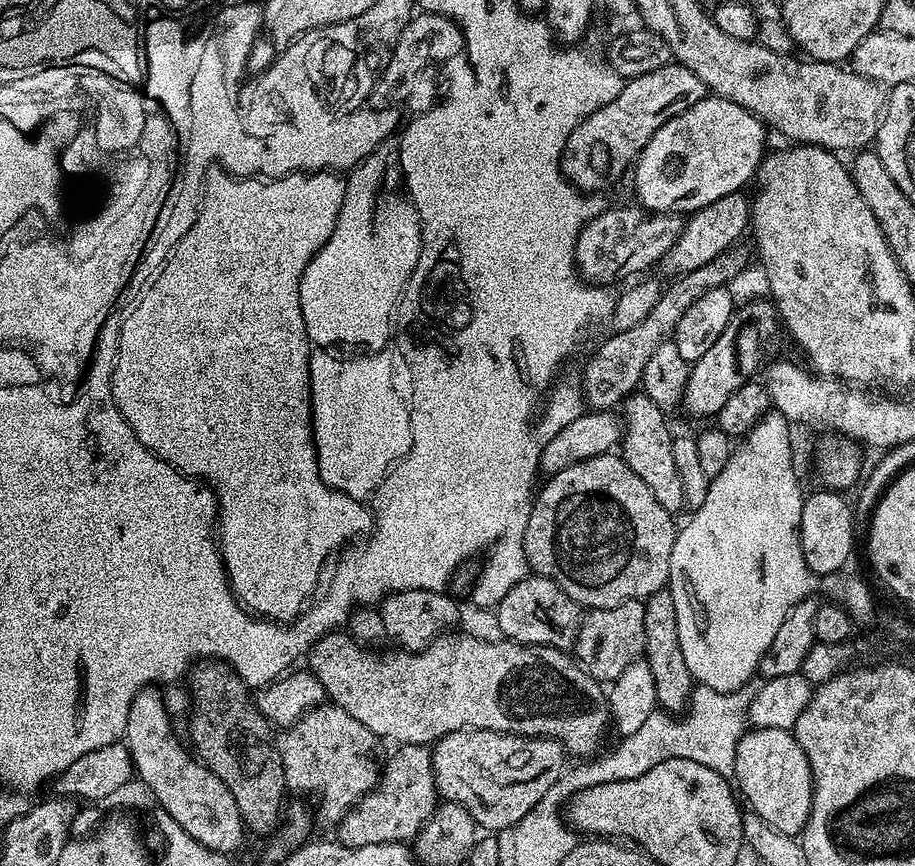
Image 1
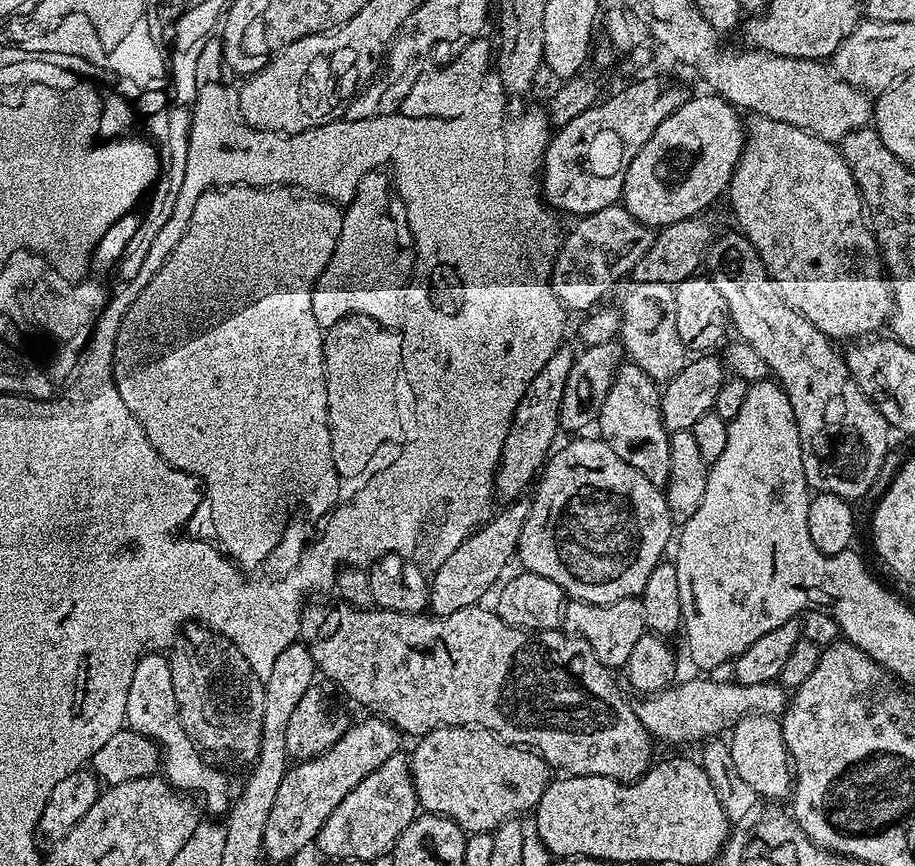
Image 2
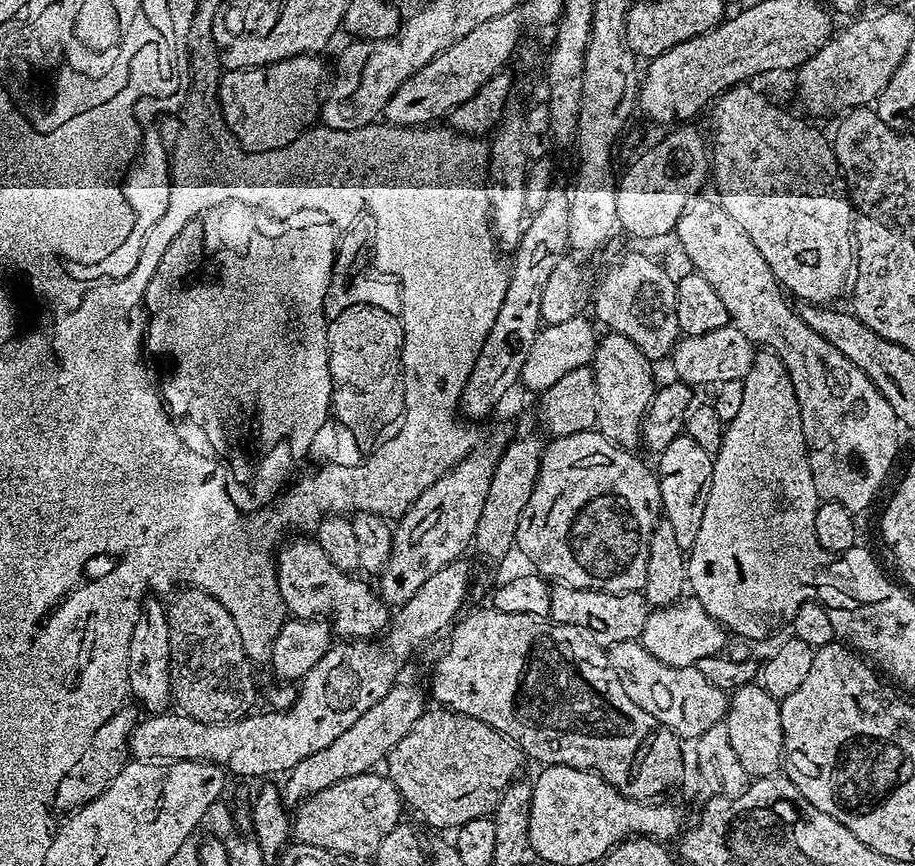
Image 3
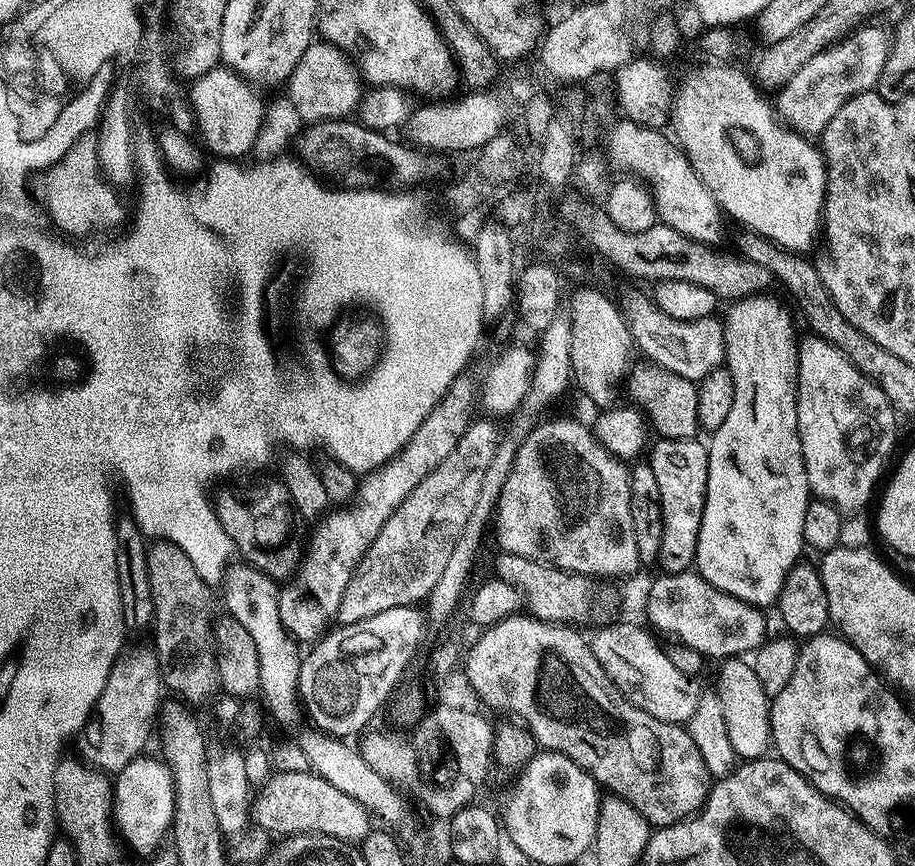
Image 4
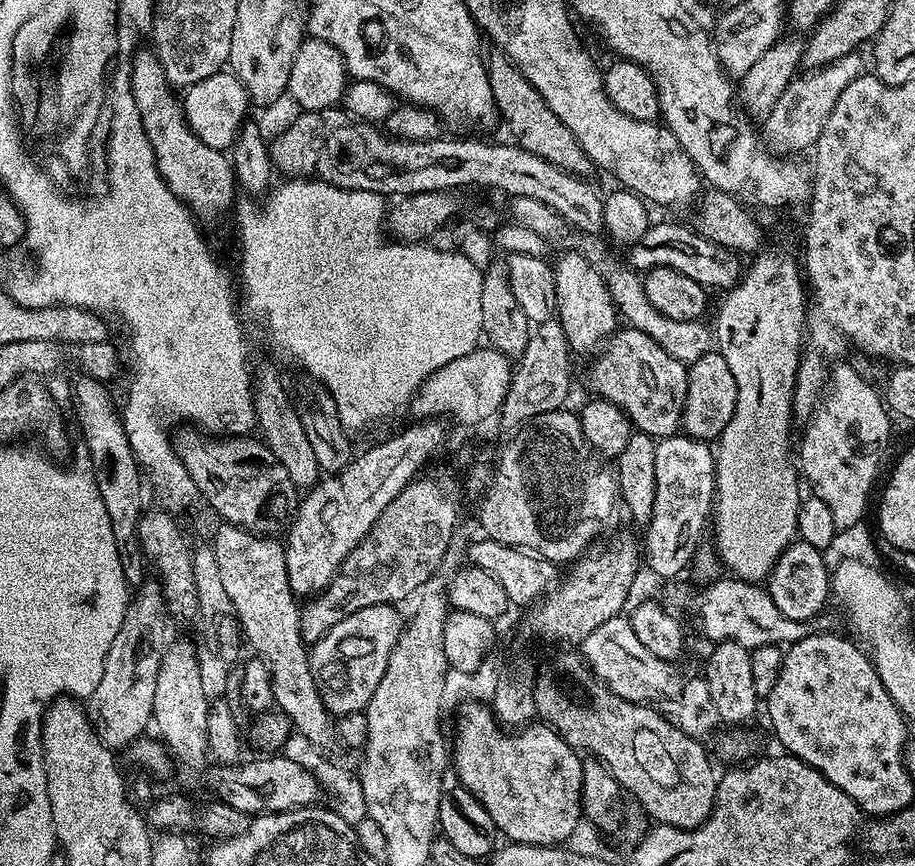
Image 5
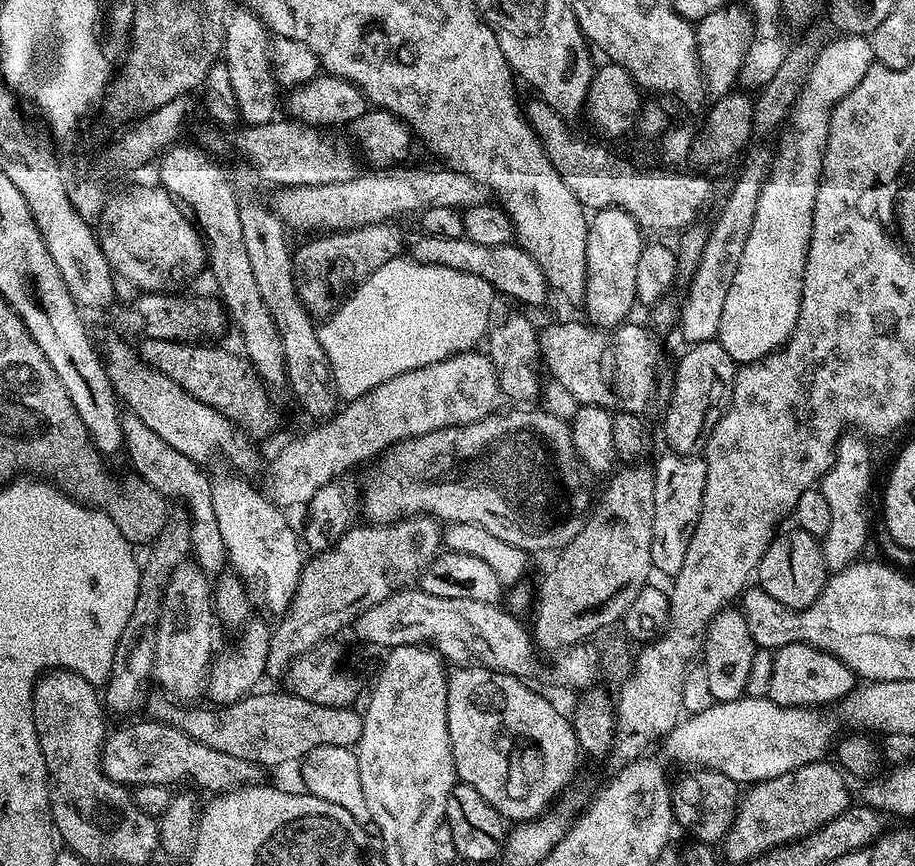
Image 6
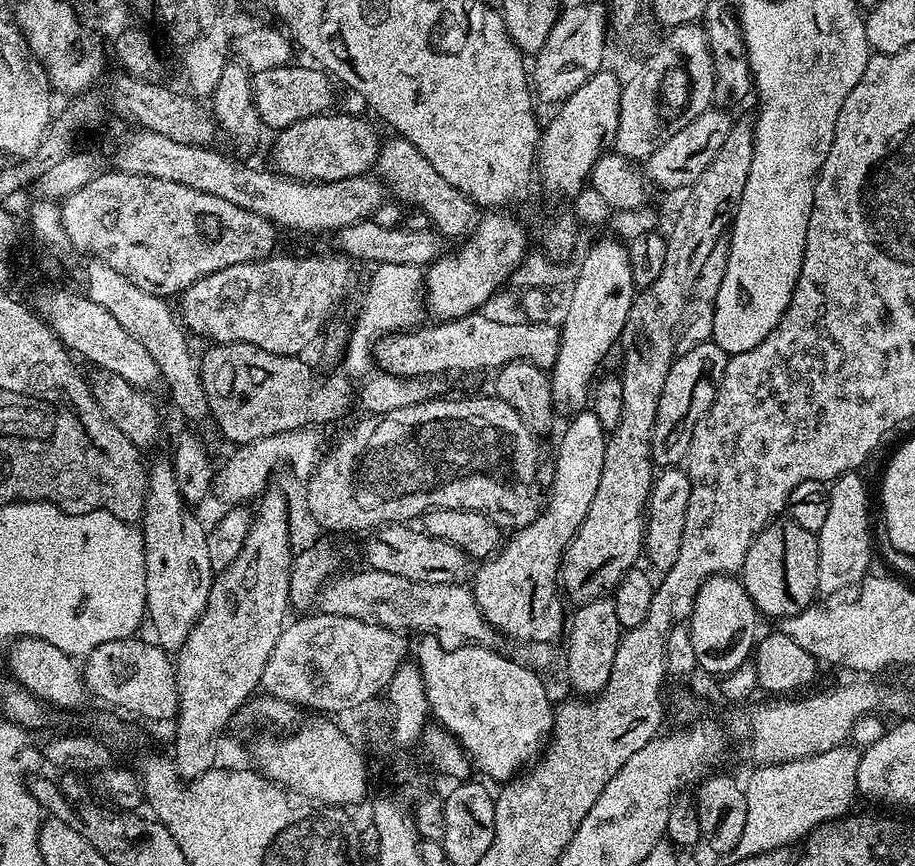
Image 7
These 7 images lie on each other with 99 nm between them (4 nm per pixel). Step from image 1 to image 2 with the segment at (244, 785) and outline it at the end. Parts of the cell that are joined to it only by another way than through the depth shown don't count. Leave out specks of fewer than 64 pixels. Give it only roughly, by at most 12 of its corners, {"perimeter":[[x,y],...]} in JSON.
{"perimeter":[[200,622],[167,653],[182,726],[255,761],[265,681]]}

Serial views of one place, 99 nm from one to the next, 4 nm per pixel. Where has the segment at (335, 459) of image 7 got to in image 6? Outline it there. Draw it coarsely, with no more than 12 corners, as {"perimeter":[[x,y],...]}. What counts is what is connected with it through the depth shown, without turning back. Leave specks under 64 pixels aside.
{"perimeter":[[489,414],[399,440],[364,520],[470,522],[529,554],[593,503],[572,429]]}

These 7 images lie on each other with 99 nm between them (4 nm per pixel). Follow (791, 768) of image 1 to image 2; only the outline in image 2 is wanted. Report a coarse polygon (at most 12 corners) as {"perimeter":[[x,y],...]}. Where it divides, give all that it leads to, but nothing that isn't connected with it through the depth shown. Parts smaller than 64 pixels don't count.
{"perimeter":[[775,716],[730,729],[734,770],[757,797],[787,801],[794,787]]}

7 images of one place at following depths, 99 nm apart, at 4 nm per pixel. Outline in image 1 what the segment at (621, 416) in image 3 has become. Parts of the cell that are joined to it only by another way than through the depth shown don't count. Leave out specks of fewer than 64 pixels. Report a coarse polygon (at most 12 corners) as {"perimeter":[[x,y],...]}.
{"perimeter":[[643,390],[622,405],[622,459],[662,510],[686,505],[674,432]]}

